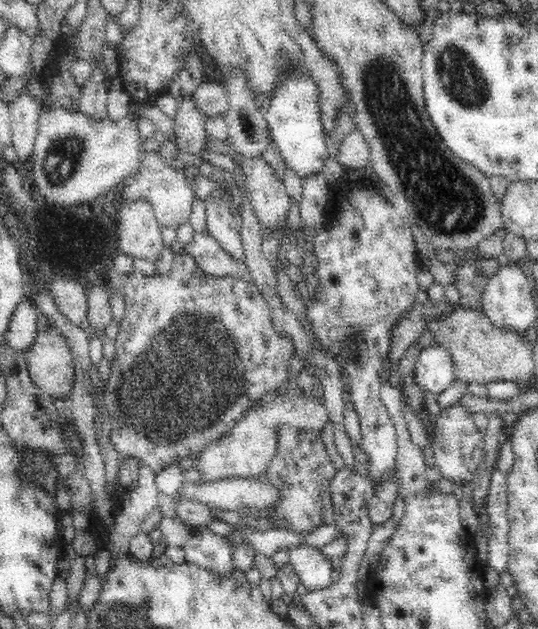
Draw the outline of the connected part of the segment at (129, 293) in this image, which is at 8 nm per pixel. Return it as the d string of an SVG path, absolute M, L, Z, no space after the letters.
M178 253L174 258L174 265L170 273L165 275L144 275L132 274L122 276L114 270L107 273L107 285L112 294L122 295L125 303L125 315L121 323L119 333L116 336L116 352L111 362L111 373L104 382L103 394L104 403L109 412L108 422L110 423L110 442L118 454L122 456L136 456L138 460L146 460L144 464L152 473L161 474L162 468L170 464L178 465L178 458L194 458L193 462L201 457L201 452L211 442L226 436L233 429L233 426L245 416L250 409L260 405L258 400L265 402L273 390L278 390L288 379L288 364L295 353L293 342L290 338L281 337L271 324L271 312L268 303L258 291L255 283L245 279L232 278L232 276L215 277L206 274L192 255Z

